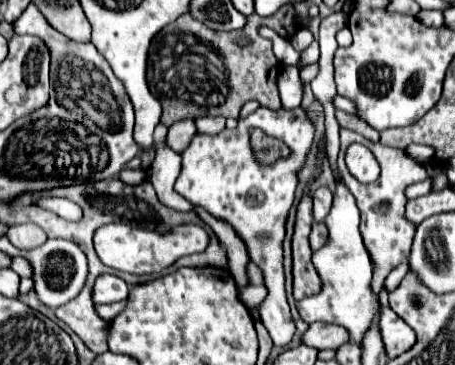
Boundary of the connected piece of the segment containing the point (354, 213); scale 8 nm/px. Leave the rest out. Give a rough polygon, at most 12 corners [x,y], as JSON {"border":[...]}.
{"border":[[337,187],[313,253],[323,281],[297,301],[307,323],[349,329],[359,343],[379,305],[359,209]]}

